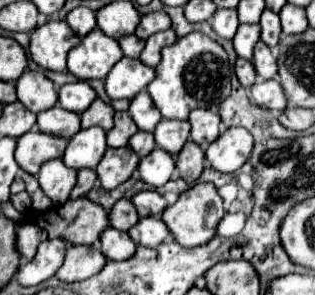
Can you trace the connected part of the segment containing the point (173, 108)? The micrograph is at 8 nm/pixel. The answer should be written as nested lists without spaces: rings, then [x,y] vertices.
[[[190,33],[186,37],[176,39],[174,45],[168,45],[162,49],[162,59],[156,65],[156,77],[148,85],[148,93],[164,119],[182,119],[184,121],[184,119],[188,119],[188,113],[192,109],[198,109],[198,107],[210,109],[210,107],[218,105],[220,99],[226,99],[230,95],[230,65],[228,65],[226,51],[216,41],[208,39],[202,33]]]

